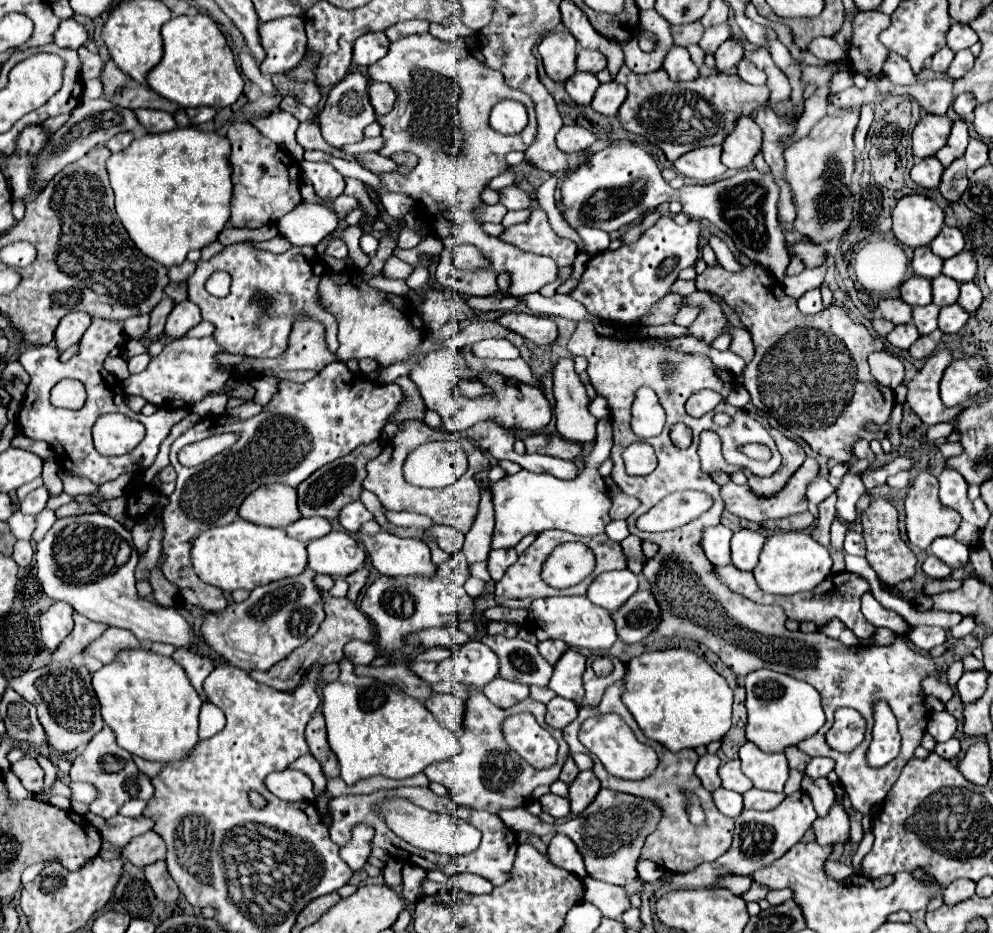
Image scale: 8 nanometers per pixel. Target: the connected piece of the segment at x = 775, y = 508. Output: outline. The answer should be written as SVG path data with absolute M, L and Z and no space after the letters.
M806 458L804 464L796 470L796 474L790 478L790 482L784 486L782 492L778 492L776 496L772 498L758 498L754 496L748 486L738 486L734 482L728 482L726 486L720 488L720 496L724 500L724 508L738 516L738 518L746 518L750 522L762 522L762 520L768 520L768 518L786 518L786 516L792 516L792 514L800 514L800 512L806 512L808 510L808 502L806 502L806 486L818 478L818 462L814 458Z

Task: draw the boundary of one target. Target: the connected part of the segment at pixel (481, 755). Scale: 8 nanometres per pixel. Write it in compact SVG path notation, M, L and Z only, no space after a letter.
M468 686L470 696L466 698L466 712L464 712L464 736L462 736L462 752L454 758L446 758L440 760L438 764L430 764L430 768L426 768L426 776L430 782L438 782L444 784L450 792L450 796L462 804L462 806L472 806L472 808L480 808L480 810L488 810L488 812L498 812L500 808L512 808L512 806L522 806L530 800L532 790L540 784L552 784L558 780L558 774L562 770L562 764L568 758L568 744L562 738L560 730L554 730L548 726L548 732L554 736L554 740L560 744L560 758L556 762L556 766L552 766L550 770L536 770L532 766L528 766L520 756L516 756L514 752L510 752L508 744L502 738L500 732L500 724L506 716L516 714L516 712L532 712L538 720L538 724L544 724L544 714L546 714L546 706L526 698L522 702L518 702L516 706L504 710L494 706L486 694L474 686Z

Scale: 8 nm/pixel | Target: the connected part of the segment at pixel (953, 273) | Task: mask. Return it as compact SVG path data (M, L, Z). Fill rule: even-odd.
M962 250L958 256L952 256L944 262L944 270L942 270L944 276L950 276L954 278L956 282L970 282L976 274L976 260L970 252Z

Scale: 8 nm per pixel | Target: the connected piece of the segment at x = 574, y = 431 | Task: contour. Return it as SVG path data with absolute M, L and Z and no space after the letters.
M560 358L552 370L554 376L554 398L556 398L556 428L570 440L588 444L596 440L596 420L588 412L588 396L584 384L574 372L572 358Z

